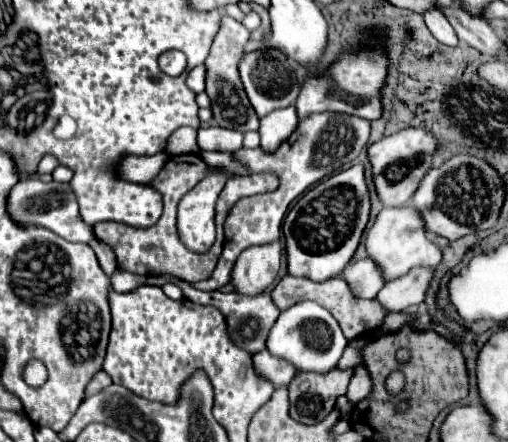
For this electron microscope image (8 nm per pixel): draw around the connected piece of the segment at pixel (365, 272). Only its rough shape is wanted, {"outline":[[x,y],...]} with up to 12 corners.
{"outline":[[371,258],[347,266],[343,278],[359,298],[375,298],[385,284]]}

